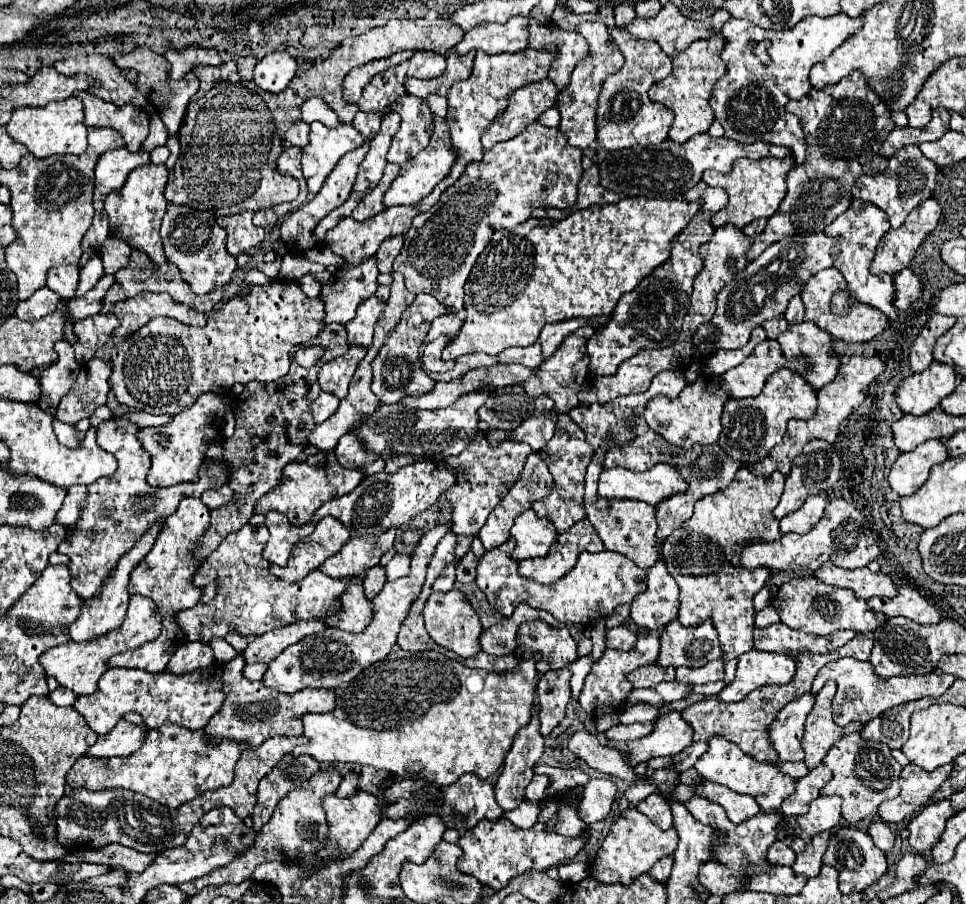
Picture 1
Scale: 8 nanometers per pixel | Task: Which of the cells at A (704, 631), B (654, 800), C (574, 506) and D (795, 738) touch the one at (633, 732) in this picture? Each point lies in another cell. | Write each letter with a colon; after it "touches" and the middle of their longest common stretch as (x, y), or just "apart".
A: apart
B: apart
C: apart
D: apart

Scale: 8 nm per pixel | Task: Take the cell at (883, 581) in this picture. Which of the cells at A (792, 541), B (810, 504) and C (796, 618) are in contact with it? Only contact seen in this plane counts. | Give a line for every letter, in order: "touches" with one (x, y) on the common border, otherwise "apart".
A: touches (839, 566)
B: apart
C: touches (838, 587)

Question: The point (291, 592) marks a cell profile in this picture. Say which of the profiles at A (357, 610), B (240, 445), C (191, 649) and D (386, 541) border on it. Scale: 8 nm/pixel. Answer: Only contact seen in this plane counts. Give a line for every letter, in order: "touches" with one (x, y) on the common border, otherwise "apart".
A: touches (338, 600)
B: touches (222, 540)
C: touches (198, 641)
D: touches (333, 577)

